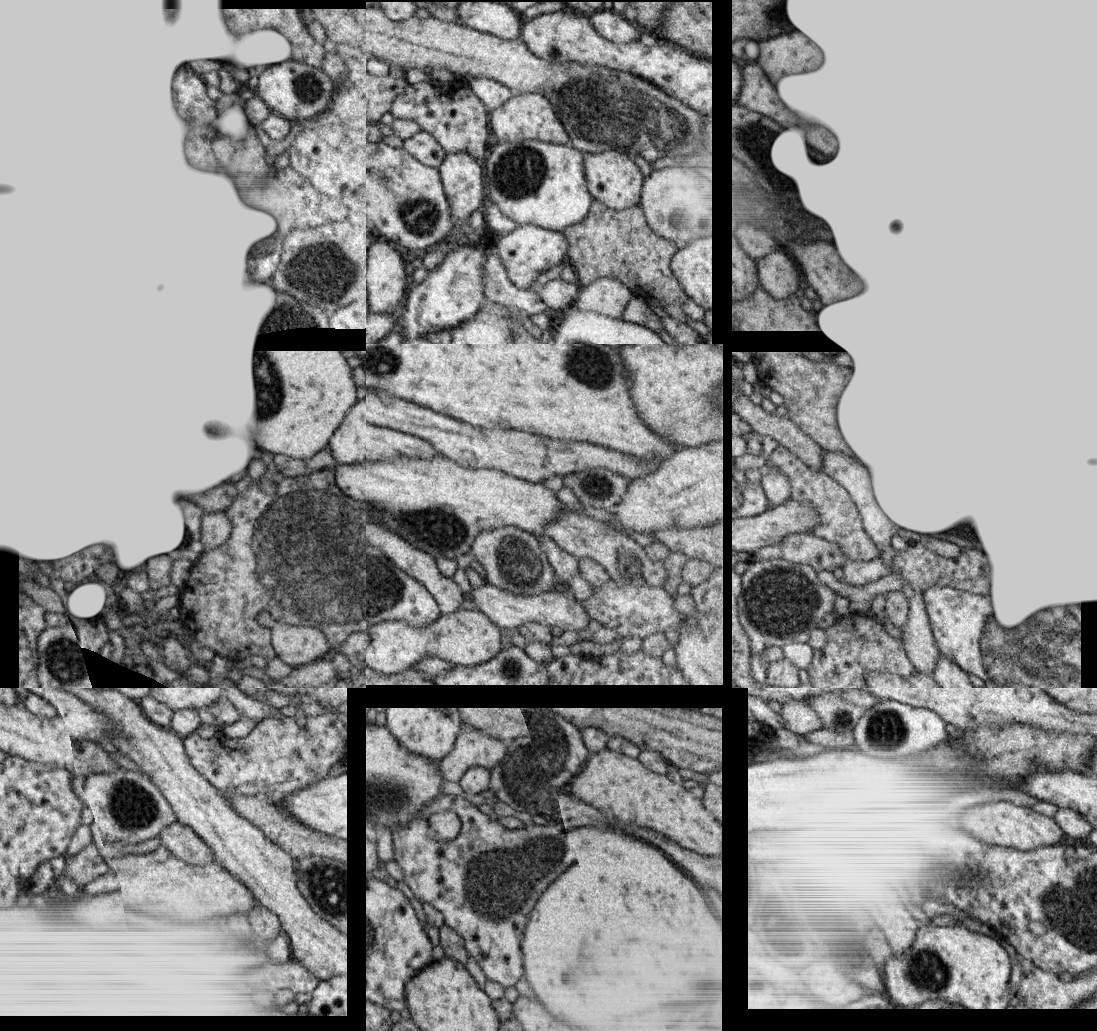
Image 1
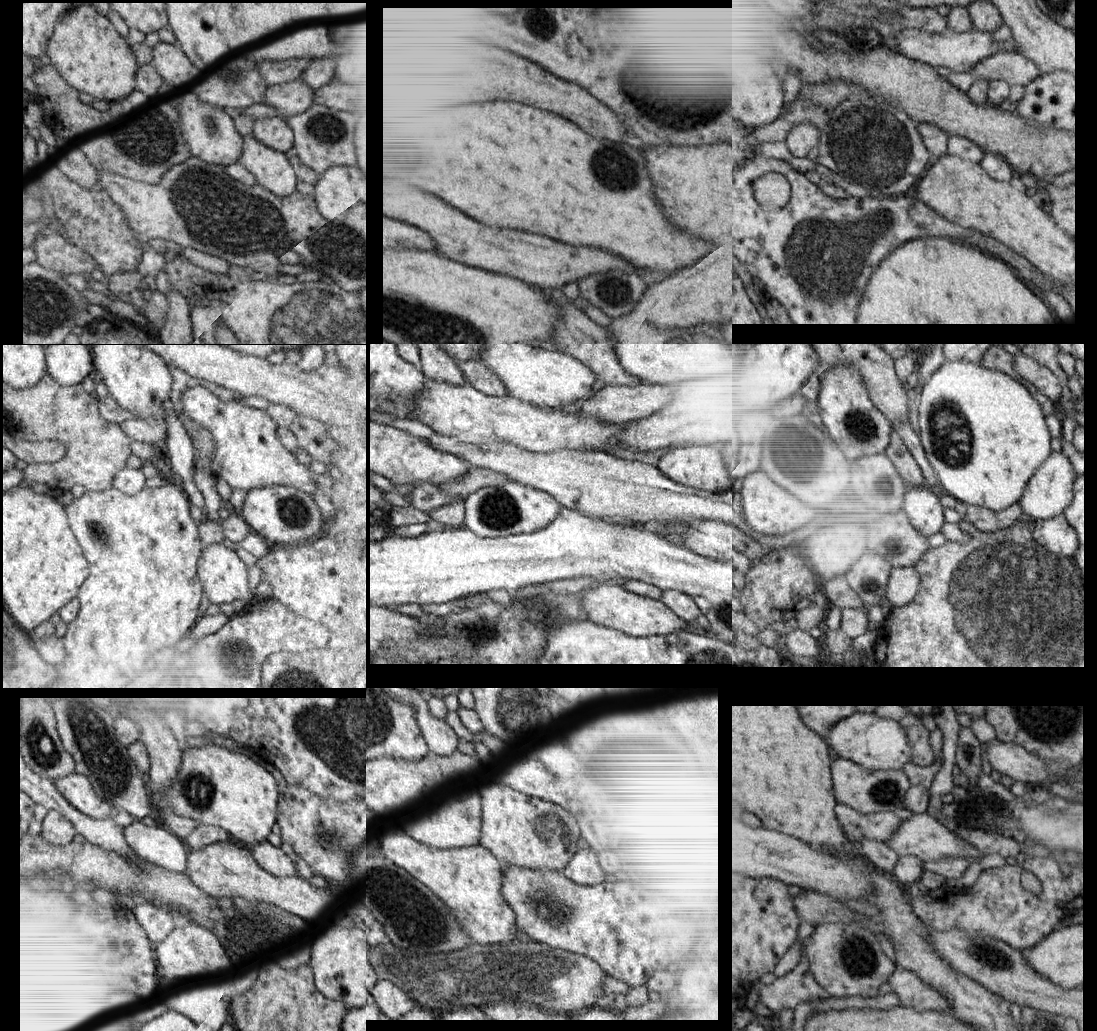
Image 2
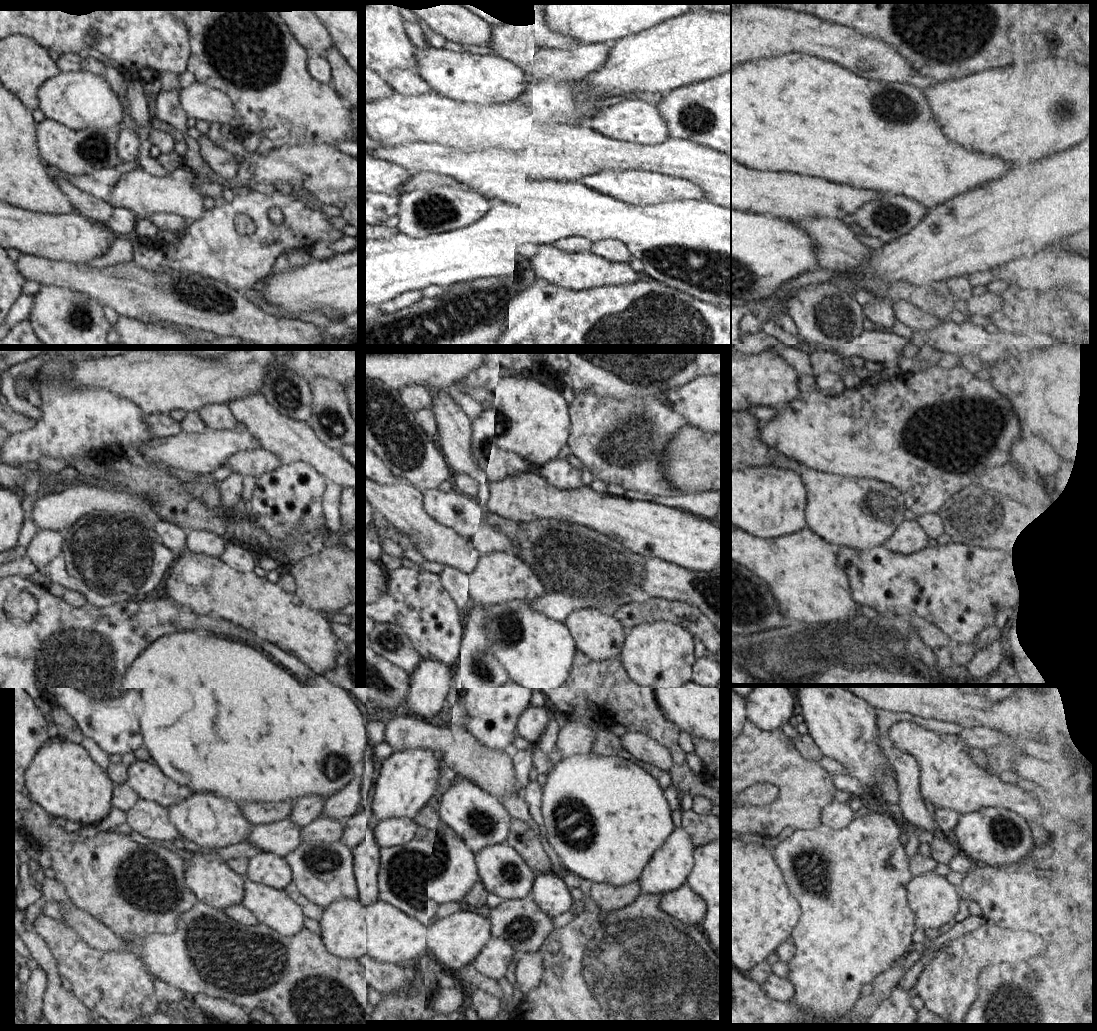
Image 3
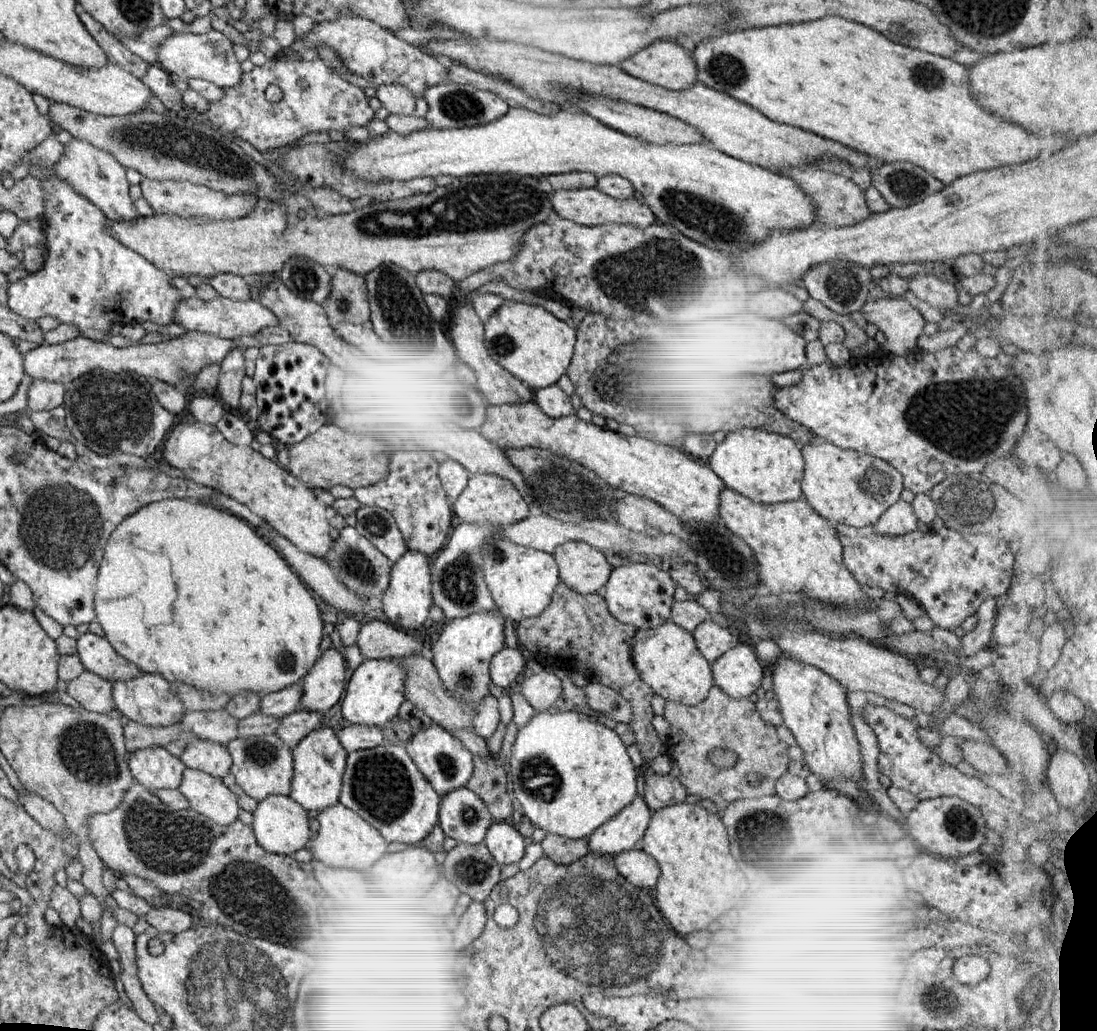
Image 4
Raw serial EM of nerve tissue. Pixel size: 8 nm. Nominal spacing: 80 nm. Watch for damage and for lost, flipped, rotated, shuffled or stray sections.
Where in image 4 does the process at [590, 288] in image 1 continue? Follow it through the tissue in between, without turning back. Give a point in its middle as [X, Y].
[542, 691]

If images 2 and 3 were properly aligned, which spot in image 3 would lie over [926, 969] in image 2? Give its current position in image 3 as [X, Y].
[147, 318]

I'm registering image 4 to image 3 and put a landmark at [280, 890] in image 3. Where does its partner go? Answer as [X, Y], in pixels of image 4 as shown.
[216, 775]

